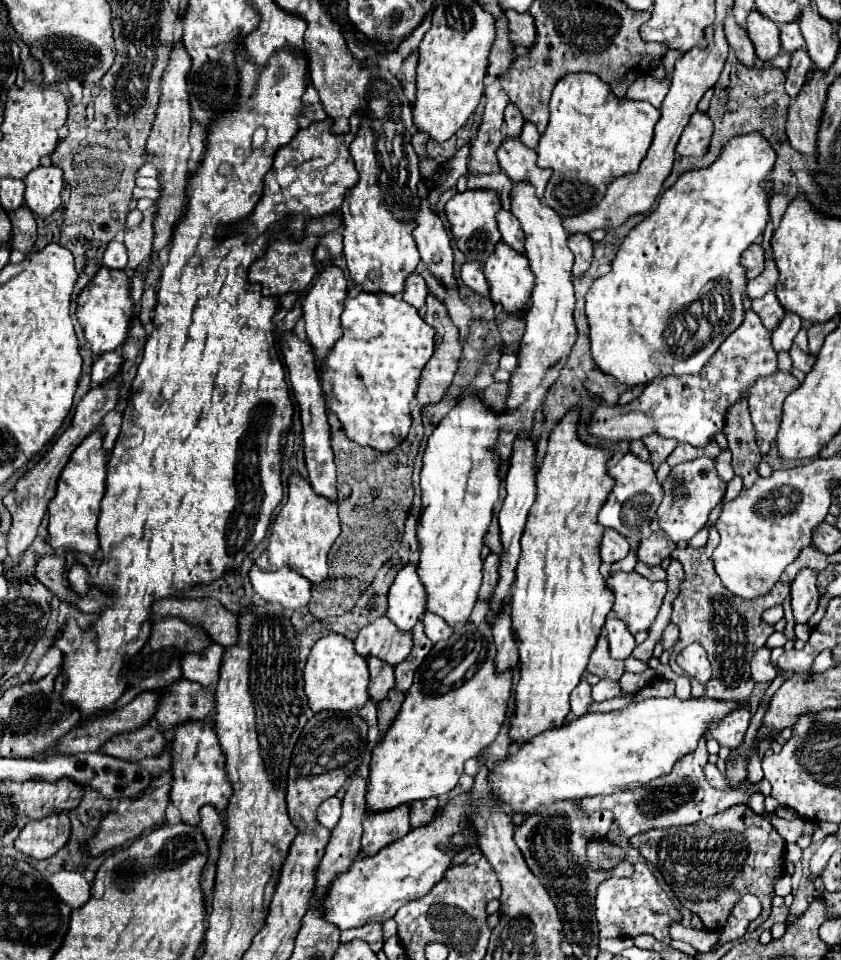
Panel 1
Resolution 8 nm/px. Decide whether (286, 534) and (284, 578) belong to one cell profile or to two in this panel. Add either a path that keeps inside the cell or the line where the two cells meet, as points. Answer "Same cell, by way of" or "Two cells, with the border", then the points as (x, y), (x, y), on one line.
Two cells, with the border (256, 564), (264, 570), (277, 570), (283, 567), (294, 569), (299, 575), (302, 575), (314, 584)

